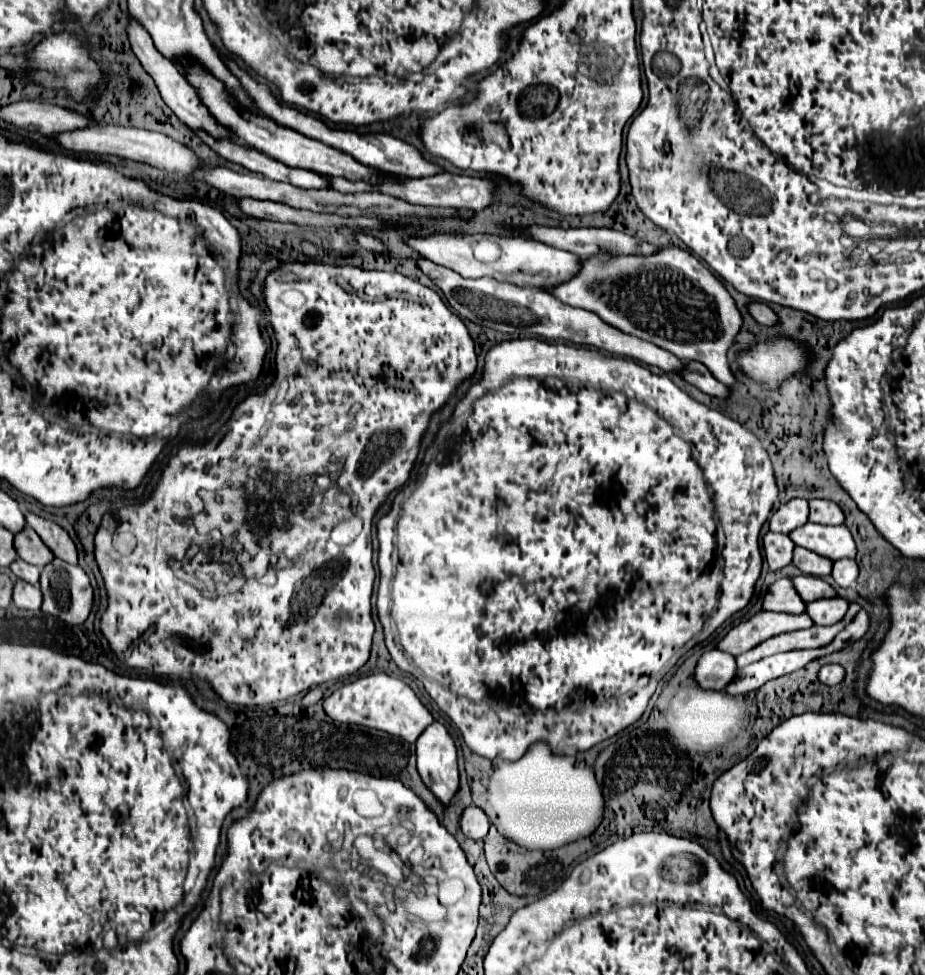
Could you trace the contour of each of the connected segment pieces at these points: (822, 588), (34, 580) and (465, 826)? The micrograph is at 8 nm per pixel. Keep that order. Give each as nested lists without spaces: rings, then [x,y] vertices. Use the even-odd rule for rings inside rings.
[[[796,576],[796,578],[792,578],[792,584],[804,602],[836,596],[836,590],[830,584],[826,584],[820,578],[814,578],[814,576]]]
[[[16,558],[16,560],[10,564],[10,570],[12,570],[18,578],[22,578],[22,580],[26,580],[26,582],[30,582],[30,584],[38,584],[40,570],[38,570],[36,566],[32,566],[32,564]]]
[[[468,806],[464,808],[462,816],[460,816],[460,828],[462,832],[472,838],[472,840],[482,840],[486,834],[488,834],[488,828],[490,828],[490,822],[488,822],[488,816],[482,808],[478,806]]]

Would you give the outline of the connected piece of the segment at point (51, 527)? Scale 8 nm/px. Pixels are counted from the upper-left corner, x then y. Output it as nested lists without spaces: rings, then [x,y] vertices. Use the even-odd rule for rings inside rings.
[[[26,512],[26,524],[30,524],[30,528],[36,530],[36,534],[44,540],[44,544],[54,552],[56,558],[76,564],[78,552],[76,552],[72,538],[68,536],[68,532],[64,528],[60,528],[56,522],[50,522],[32,512]]]

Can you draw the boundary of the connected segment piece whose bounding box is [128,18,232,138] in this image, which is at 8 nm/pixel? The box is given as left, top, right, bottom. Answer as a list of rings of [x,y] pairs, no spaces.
[[[130,18],[128,22],[128,40],[132,46],[132,52],[136,52],[136,58],[140,60],[140,64],[144,66],[144,70],[154,78],[162,100],[170,106],[170,110],[190,128],[202,128],[208,134],[216,136],[216,138],[224,138],[224,136],[232,136],[230,130],[226,130],[224,126],[218,126],[218,122],[210,116],[208,108],[204,104],[200,104],[200,98],[196,94],[196,90],[186,82],[184,74],[180,74],[180,70],[174,66],[172,60],[164,58],[164,54],[160,54],[152,42],[152,36],[144,30],[144,26],[140,26],[140,22],[136,22],[136,18]]]

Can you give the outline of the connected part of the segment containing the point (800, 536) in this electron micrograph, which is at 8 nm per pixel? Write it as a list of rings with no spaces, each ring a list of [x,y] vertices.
[[[804,524],[788,534],[796,546],[808,548],[824,558],[840,560],[854,558],[856,546],[850,530],[842,526],[822,526],[822,524]]]

